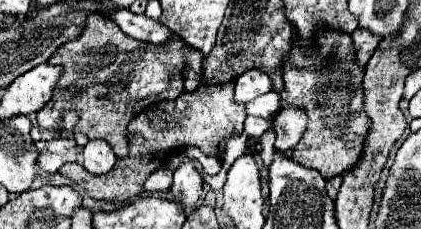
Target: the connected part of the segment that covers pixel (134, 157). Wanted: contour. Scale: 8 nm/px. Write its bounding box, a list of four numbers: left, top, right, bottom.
[59,83,245,203]

